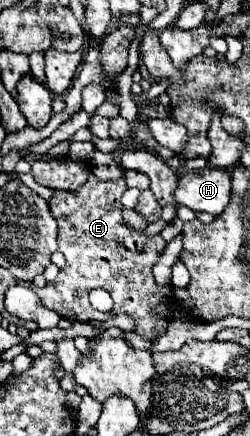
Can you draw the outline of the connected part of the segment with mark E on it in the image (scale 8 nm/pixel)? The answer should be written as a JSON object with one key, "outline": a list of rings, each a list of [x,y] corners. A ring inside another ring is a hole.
{"outline":[[[91,174],[87,186],[79,190],[79,194],[55,192],[49,202],[51,214],[57,220],[59,236],[59,252],[65,256],[67,266],[59,272],[53,282],[47,282],[45,288],[37,288],[27,282],[27,286],[39,296],[45,308],[55,310],[59,316],[71,322],[93,322],[107,320],[119,312],[129,314],[135,320],[135,332],[147,336],[155,342],[155,338],[167,332],[167,326],[157,328],[157,306],[165,304],[169,312],[169,304],[173,302],[173,288],[157,286],[153,278],[153,266],[159,256],[167,248],[167,242],[157,236],[145,236],[139,232],[131,232],[121,218],[121,196],[127,190],[123,180],[119,182],[103,182]],[[93,288],[105,288],[113,298],[113,308],[109,314],[97,312],[89,304],[89,292]]]}

